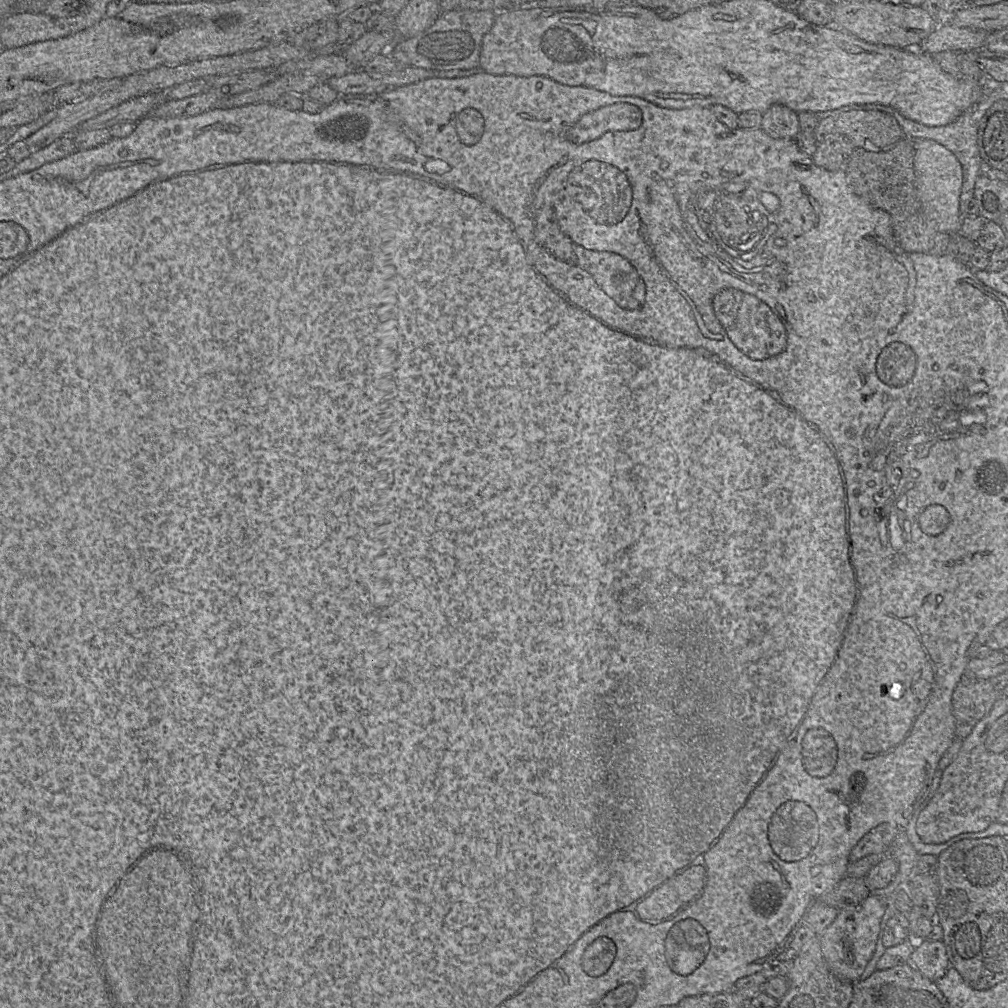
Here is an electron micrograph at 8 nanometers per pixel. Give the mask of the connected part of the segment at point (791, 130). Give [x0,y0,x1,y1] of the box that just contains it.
[760,104,800,140]

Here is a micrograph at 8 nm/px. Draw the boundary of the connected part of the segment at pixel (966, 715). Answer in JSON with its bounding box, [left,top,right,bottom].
[952,677,1000,738]

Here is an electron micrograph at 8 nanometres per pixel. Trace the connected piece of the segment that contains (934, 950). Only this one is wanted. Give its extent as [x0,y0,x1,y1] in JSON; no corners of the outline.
[908,939,950,982]

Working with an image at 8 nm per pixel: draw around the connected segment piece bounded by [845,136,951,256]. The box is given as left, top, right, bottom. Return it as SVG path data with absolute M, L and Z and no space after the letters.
M906 136L887 149L855 147L845 169L846 177L855 194L864 202L889 214L896 241L905 252L941 256L948 253L951 234L936 231L926 224L916 189L914 154L913 139Z

